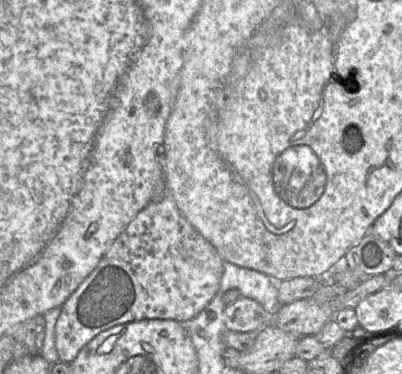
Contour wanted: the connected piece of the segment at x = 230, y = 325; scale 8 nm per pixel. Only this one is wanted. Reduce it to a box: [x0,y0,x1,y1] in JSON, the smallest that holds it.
[224,297,270,332]

